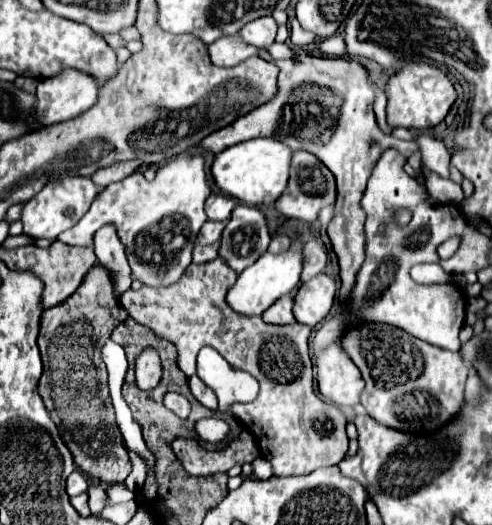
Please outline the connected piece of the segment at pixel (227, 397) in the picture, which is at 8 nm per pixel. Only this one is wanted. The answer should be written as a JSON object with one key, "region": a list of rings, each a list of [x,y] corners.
{"region":[[[208,346],[198,352],[196,374],[218,396],[220,412],[226,412],[226,408],[234,402],[252,402],[258,394],[258,382],[254,376],[236,368],[232,370],[232,366]]]}

